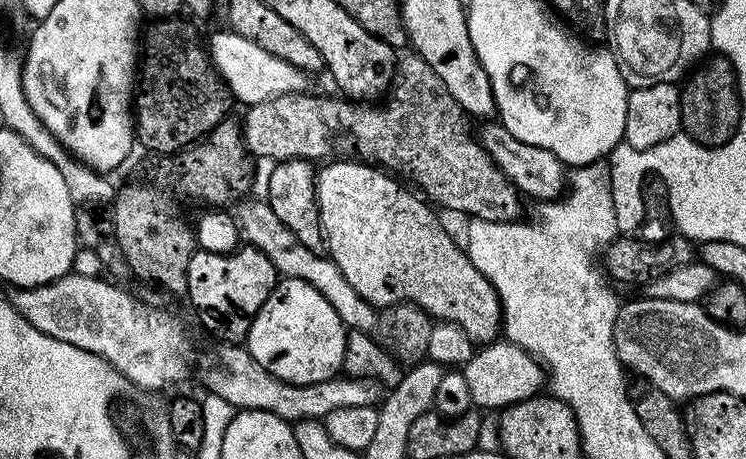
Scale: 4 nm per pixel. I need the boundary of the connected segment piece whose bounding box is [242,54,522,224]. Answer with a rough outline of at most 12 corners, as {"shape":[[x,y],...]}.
{"shape":[[399,57],[383,103],[293,94],[251,105],[249,153],[365,161],[473,220],[519,221],[446,82]]}

